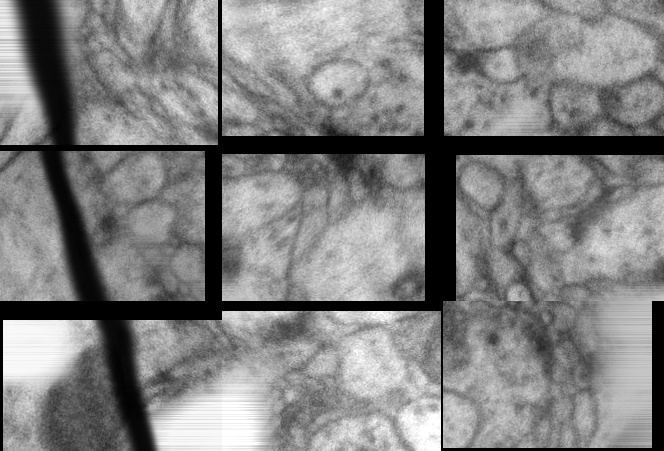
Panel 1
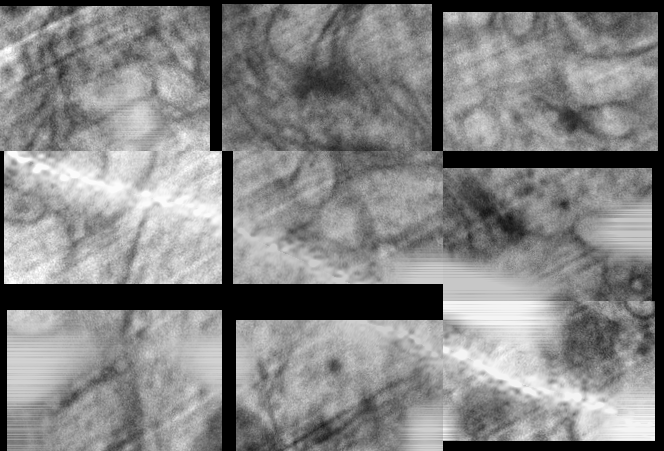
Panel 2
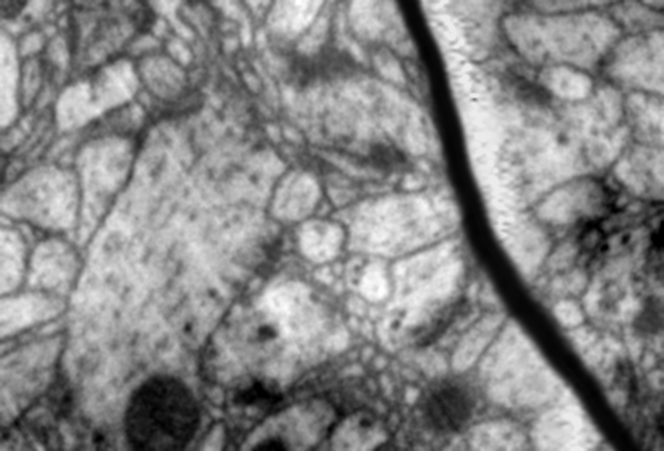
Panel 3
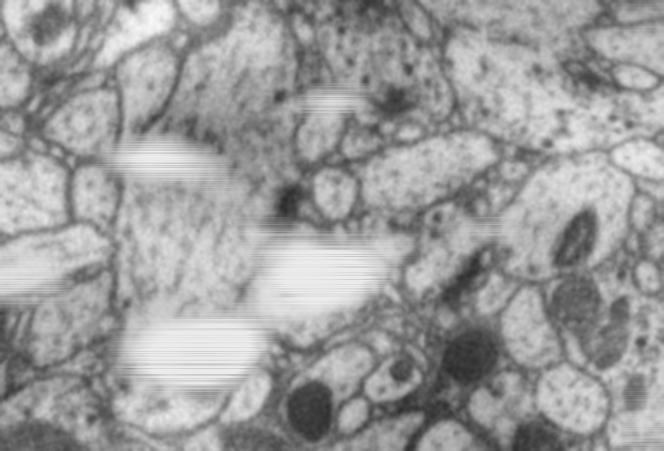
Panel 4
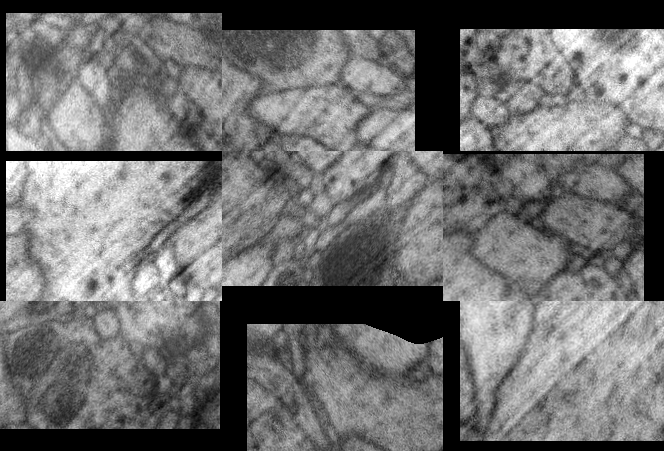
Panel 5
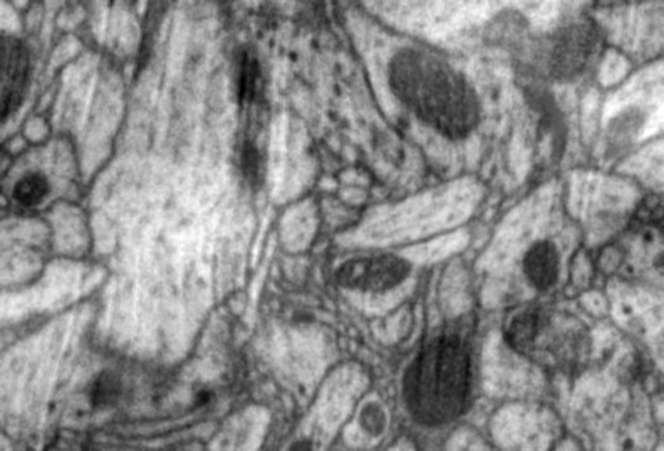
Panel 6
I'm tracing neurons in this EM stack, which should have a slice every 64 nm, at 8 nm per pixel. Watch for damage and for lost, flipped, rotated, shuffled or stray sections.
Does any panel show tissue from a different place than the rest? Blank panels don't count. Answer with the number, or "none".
none

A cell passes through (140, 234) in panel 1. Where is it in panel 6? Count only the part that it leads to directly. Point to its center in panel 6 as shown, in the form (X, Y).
(300, 227)

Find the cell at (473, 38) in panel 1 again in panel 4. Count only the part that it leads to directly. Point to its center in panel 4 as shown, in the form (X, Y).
(659, 48)

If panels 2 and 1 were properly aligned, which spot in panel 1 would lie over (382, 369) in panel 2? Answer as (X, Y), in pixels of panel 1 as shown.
(173, 344)

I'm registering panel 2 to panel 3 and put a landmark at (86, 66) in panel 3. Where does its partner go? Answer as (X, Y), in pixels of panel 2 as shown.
(95, 65)

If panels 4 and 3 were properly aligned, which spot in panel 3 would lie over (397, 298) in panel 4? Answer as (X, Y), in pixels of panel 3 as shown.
(376, 342)

